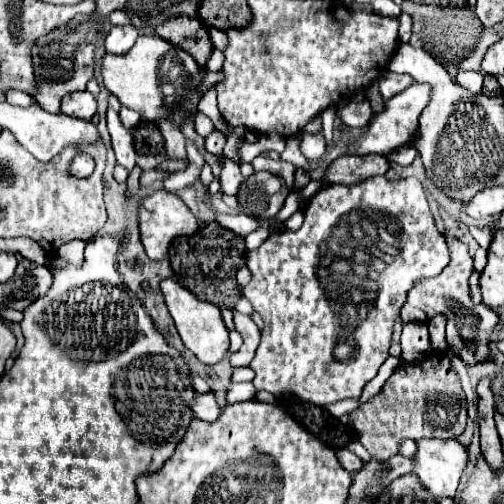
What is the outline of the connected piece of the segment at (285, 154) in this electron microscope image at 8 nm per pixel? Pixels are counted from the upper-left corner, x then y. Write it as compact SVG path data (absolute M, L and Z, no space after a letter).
M298 133L298 135L294 135L294 137L290 137L290 139L286 139L286 149L282 151L282 155L280 155L280 159L282 161L288 161L288 163L292 163L294 167L302 167L302 169L310 169L310 165L308 165L308 159L302 155L302 151L300 151L300 147L298 147L298 143L302 141L302 133Z

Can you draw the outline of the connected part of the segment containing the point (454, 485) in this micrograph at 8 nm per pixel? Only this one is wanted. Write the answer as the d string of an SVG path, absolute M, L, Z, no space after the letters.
M420 439L416 445L416 465L410 473L418 477L422 487L426 487L434 499L454 497L468 463L466 447L456 439Z

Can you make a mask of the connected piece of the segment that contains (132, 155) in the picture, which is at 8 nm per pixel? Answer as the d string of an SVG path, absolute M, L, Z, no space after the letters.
M110 109L106 111L106 121L108 121L108 131L114 143L114 153L116 159L122 167L126 167L128 171L132 171L132 167L136 166L137 152L134 148L134 137L130 131L126 131L126 127L120 123L118 111Z

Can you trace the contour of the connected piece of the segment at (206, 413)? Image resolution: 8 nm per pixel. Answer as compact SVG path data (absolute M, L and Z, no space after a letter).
M212 393L196 395L188 407L194 411L194 417L202 421L216 421L220 417L220 407Z

